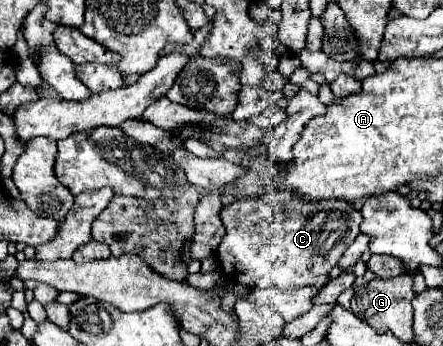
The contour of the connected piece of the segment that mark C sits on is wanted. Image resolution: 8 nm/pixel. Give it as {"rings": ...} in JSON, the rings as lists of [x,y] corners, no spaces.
{"rings":[[[234,202],[220,212],[222,222],[226,224],[226,236],[222,238],[218,246],[218,262],[222,268],[222,274],[226,280],[244,284],[248,288],[302,288],[302,286],[312,286],[312,288],[322,288],[328,282],[330,270],[338,264],[342,254],[348,250],[348,246],[354,242],[354,238],[360,234],[360,212],[352,206],[346,204],[346,210],[342,212],[312,212],[296,218],[284,218],[284,220],[274,220],[274,222],[252,222],[244,218],[244,202]]]}

